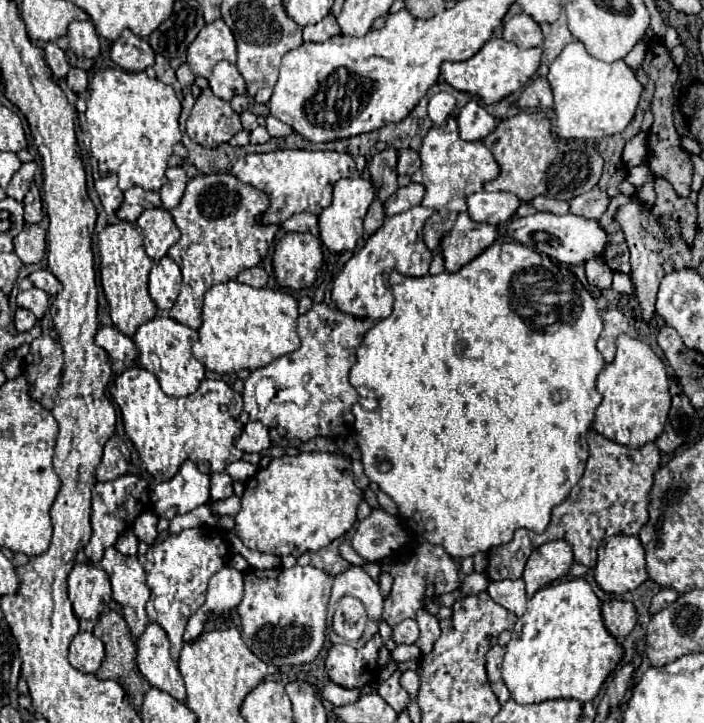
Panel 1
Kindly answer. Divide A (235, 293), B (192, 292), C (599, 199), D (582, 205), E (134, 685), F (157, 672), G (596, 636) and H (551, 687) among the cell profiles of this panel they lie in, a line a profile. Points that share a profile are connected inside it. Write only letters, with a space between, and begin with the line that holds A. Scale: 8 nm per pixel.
A
B
C D
E
F
G H

